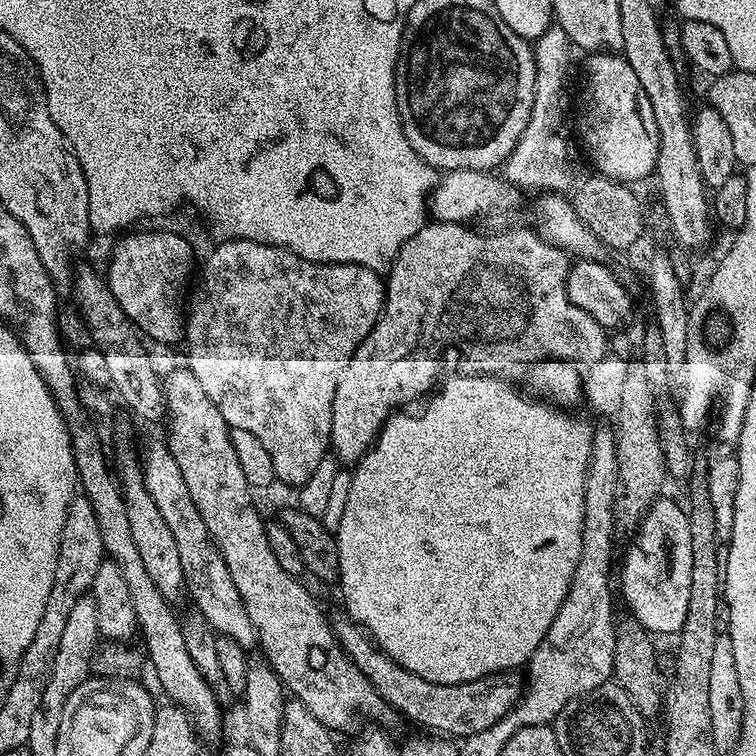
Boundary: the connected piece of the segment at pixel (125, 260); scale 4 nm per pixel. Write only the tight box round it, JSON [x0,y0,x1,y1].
[106,231,194,344]

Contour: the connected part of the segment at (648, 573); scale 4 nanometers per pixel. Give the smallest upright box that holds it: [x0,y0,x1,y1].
[619,498,694,634]

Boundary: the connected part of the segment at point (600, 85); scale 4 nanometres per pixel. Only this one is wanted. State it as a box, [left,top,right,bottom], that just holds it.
[580,50,658,184]

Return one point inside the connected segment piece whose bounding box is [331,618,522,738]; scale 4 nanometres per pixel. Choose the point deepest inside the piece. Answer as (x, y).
(450, 710)

